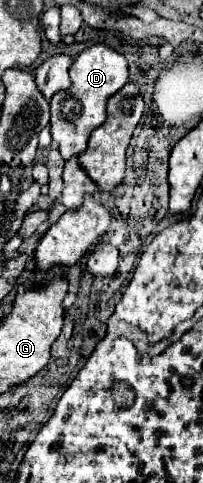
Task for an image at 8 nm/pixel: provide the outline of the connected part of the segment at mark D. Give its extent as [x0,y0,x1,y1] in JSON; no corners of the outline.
[50,45,128,159]

